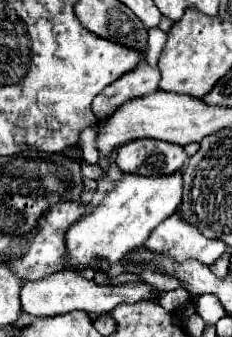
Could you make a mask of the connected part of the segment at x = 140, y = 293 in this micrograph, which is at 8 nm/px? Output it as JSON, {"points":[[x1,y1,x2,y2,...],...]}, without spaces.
{"points":[[60,270,48,274,34,282,24,282,24,290,20,294,22,310,32,316,56,316,72,310,88,310,90,314,104,314,116,308,120,302,136,302,138,298,156,298,154,288,146,282,140,284,116,284,116,286,100,286,94,280,82,278,74,270]]}

